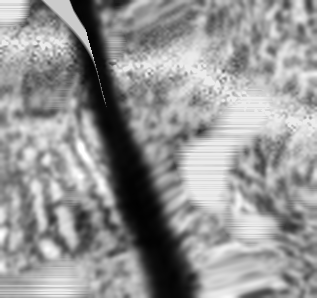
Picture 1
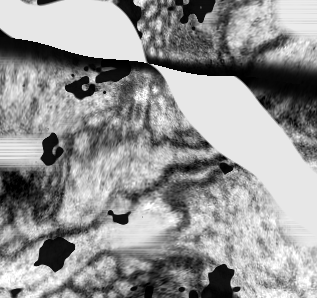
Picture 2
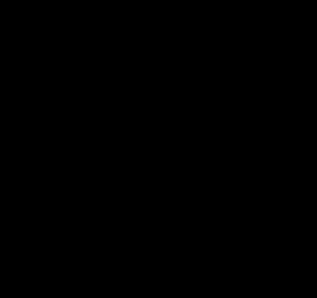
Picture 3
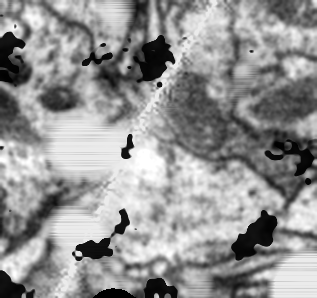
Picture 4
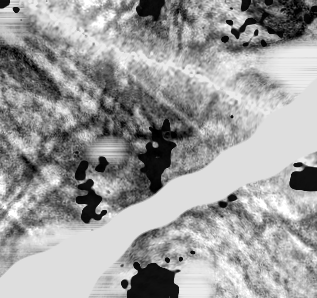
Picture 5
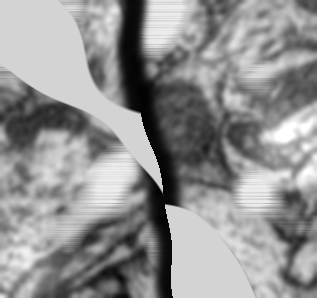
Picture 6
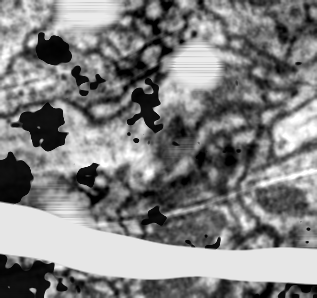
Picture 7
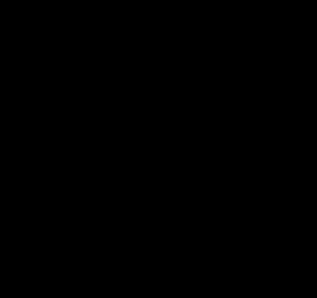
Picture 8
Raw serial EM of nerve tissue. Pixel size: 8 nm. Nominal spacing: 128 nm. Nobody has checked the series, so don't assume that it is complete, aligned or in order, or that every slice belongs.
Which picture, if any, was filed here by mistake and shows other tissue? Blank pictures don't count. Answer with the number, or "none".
1

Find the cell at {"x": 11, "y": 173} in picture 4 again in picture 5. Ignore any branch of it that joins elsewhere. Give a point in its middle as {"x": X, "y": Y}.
{"x": 4, "y": 83}

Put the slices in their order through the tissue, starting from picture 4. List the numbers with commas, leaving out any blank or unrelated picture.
4, 6, 5, 2, 7

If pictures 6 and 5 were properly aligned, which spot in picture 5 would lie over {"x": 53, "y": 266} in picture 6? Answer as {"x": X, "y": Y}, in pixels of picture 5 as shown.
{"x": 20, "y": 206}

